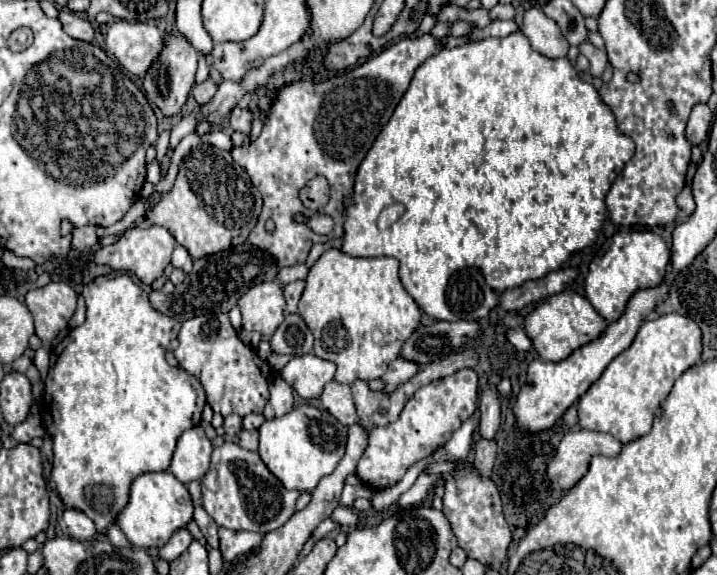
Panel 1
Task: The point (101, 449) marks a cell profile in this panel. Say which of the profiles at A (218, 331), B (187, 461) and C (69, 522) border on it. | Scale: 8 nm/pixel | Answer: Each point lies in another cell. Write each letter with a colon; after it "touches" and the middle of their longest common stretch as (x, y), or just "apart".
A: touches (197, 378)
B: touches (177, 441)
C: touches (86, 515)

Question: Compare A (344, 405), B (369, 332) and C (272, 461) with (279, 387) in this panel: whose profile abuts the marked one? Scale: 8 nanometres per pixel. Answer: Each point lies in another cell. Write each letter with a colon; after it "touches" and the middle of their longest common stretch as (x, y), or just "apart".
A: apart
B: apart
C: touches (282, 414)

